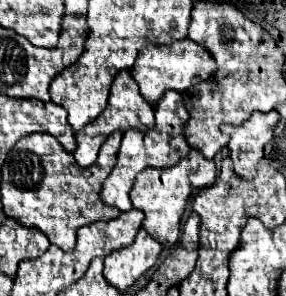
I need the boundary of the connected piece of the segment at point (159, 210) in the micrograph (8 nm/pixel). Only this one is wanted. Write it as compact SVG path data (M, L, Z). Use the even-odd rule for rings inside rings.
M191 149L187 157L183 157L177 165L169 169L145 169L137 175L135 185L131 189L131 201L135 209L141 209L145 213L143 219L143 229L157 239L163 245L175 245L179 239L179 229L181 229L181 217L187 207L187 201L191 195L197 191L213 185L217 177L217 167L213 159L203 157L201 151Z

